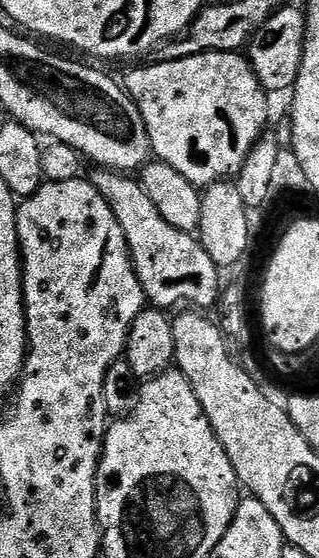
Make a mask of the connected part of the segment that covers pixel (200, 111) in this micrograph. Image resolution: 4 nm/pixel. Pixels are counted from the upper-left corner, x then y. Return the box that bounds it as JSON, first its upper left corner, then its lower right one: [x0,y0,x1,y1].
[122,52,269,188]

